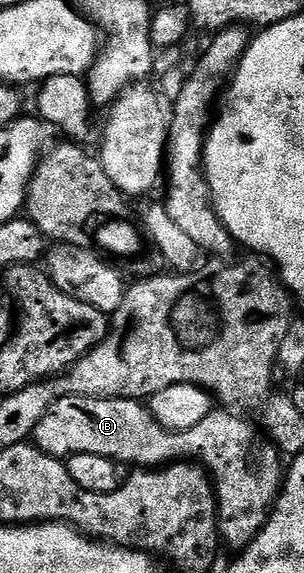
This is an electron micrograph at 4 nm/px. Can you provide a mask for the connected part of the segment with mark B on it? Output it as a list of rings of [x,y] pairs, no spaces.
[[[62,396],[60,400],[55,401],[55,407],[51,409],[49,414],[45,414],[45,418],[41,418],[41,422],[35,427],[35,435],[33,443],[35,447],[40,448],[45,454],[50,456],[58,456],[66,458],[69,456],[76,456],[77,454],[101,454],[101,458],[109,458],[110,460],[118,462],[120,465],[135,464],[131,466],[138,466],[140,469],[157,468],[165,464],[173,464],[176,462],[201,462],[203,467],[207,469],[214,485],[217,503],[219,505],[219,530],[222,539],[234,550],[242,550],[249,546],[249,542],[253,542],[253,538],[257,538],[257,534],[265,526],[265,522],[271,516],[271,510],[275,507],[276,500],[279,499],[281,485],[285,479],[284,465],[279,465],[281,461],[281,453],[278,448],[274,446],[266,446],[262,448],[261,445],[255,444],[255,428],[247,420],[242,420],[242,415],[236,414],[231,410],[213,410],[205,418],[201,418],[201,422],[197,422],[197,426],[193,426],[184,432],[171,432],[165,426],[161,426],[161,422],[155,420],[155,415],[151,413],[150,407],[146,403],[138,400],[105,400],[102,396]]]

